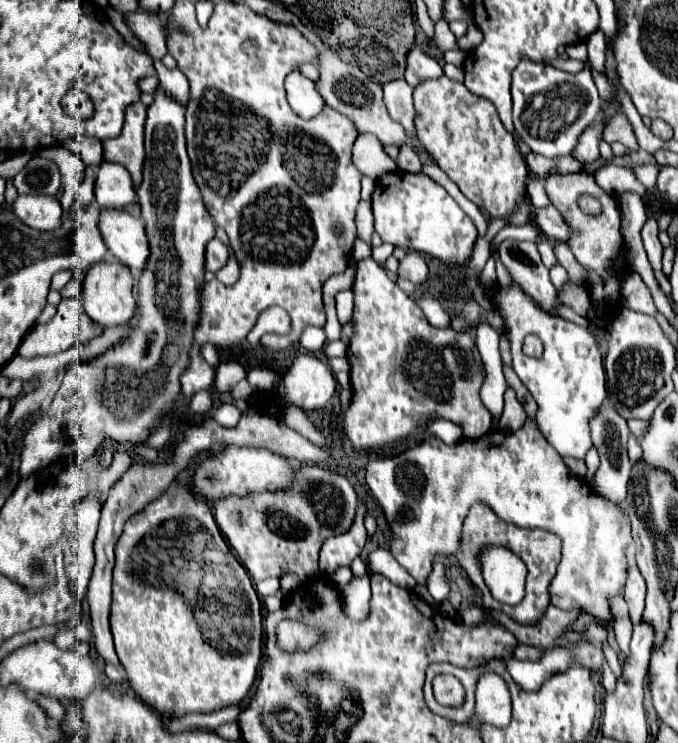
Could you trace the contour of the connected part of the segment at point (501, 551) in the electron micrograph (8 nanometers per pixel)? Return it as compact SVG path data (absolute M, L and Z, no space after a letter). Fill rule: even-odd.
M485 546L477 556L481 574L493 598L503 604L519 604L525 595L527 567L505 546Z

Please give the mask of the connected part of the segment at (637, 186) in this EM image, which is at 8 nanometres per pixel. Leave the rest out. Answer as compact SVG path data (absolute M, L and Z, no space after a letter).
M619 164L601 166L595 170L595 178L597 184L613 196L621 196L625 190L635 190L641 196L647 192L647 188L637 180L633 168L629 166L619 166Z

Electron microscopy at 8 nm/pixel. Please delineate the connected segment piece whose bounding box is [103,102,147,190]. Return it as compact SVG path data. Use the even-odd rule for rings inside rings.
M142 102L127 106L125 108L125 130L121 130L119 136L103 142L105 160L123 164L131 172L136 190L143 177L146 112L147 107Z

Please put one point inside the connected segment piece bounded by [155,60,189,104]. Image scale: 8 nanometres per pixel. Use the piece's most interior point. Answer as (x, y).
(173, 83)

